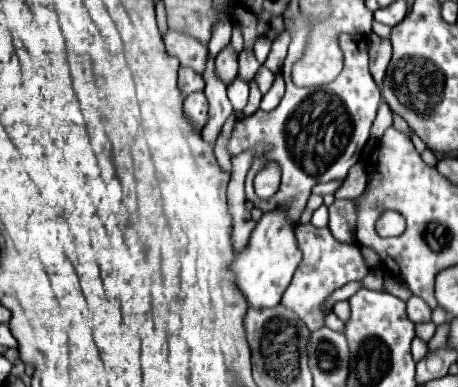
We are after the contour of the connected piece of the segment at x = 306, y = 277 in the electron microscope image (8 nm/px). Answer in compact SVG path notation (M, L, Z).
M297 224L295 226L295 236L297 236L297 244L299 250L303 252L303 260L299 264L299 268L295 270L295 276L291 280L291 284L287 286L281 304L289 310L293 310L305 324L309 330L319 330L323 326L323 318L325 312L321 310L325 298L345 286L351 280L361 280L369 268L363 262L363 256L359 252L359 244L341 244L337 242L329 228L315 228L313 224Z

